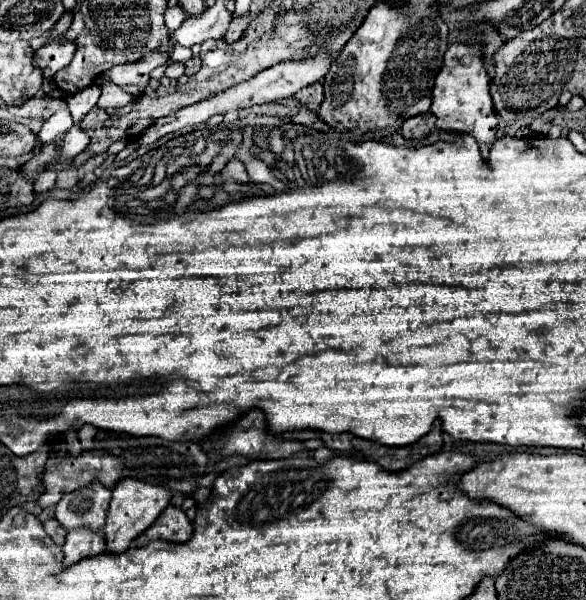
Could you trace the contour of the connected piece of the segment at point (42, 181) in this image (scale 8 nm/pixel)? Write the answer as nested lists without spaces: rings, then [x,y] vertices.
[[[44,170],[44,172],[36,178],[36,182],[34,182],[34,192],[36,192],[36,194],[46,192],[46,190],[54,188],[54,182],[56,182],[56,170]]]

